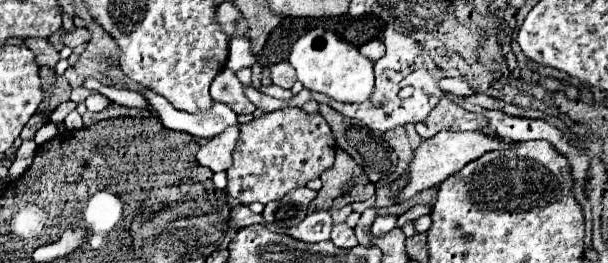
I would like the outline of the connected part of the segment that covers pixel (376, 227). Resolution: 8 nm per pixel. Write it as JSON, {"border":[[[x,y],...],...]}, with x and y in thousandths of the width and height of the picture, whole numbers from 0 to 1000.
{"border":[[[620,821],[613,859],[610,859],[610,890],[613,897],[637,890],[637,882],[643,882],[650,867],[650,844],[653,844],[653,821]]]}

